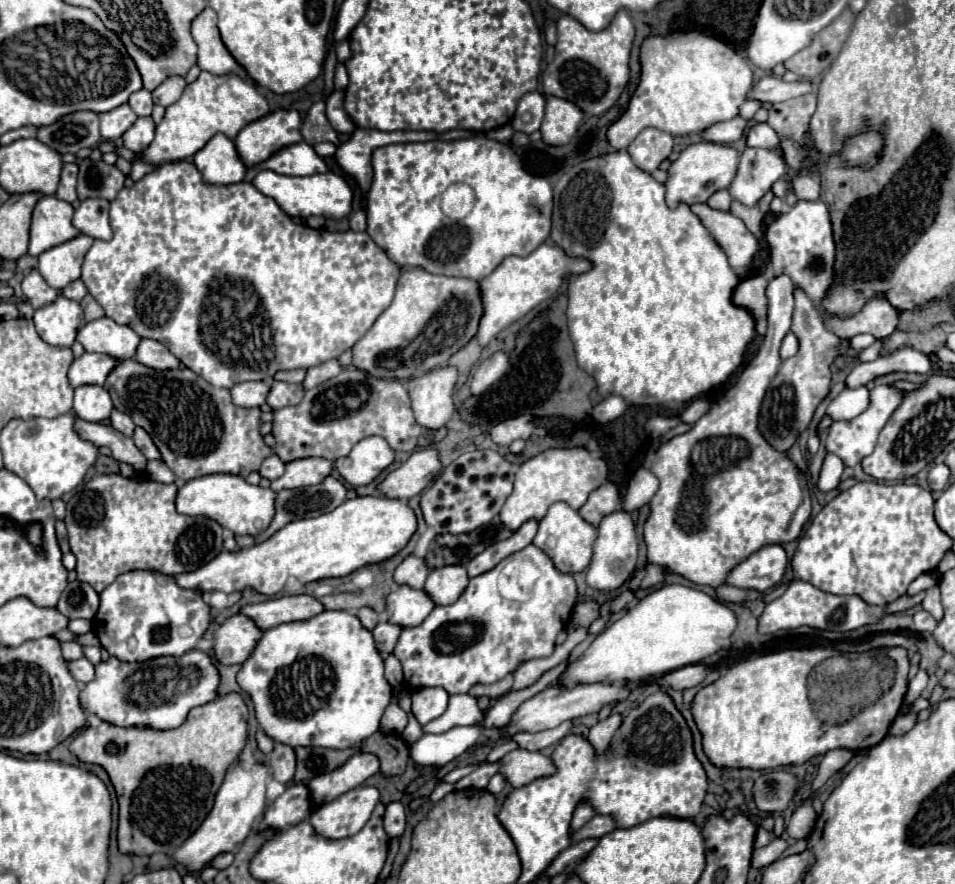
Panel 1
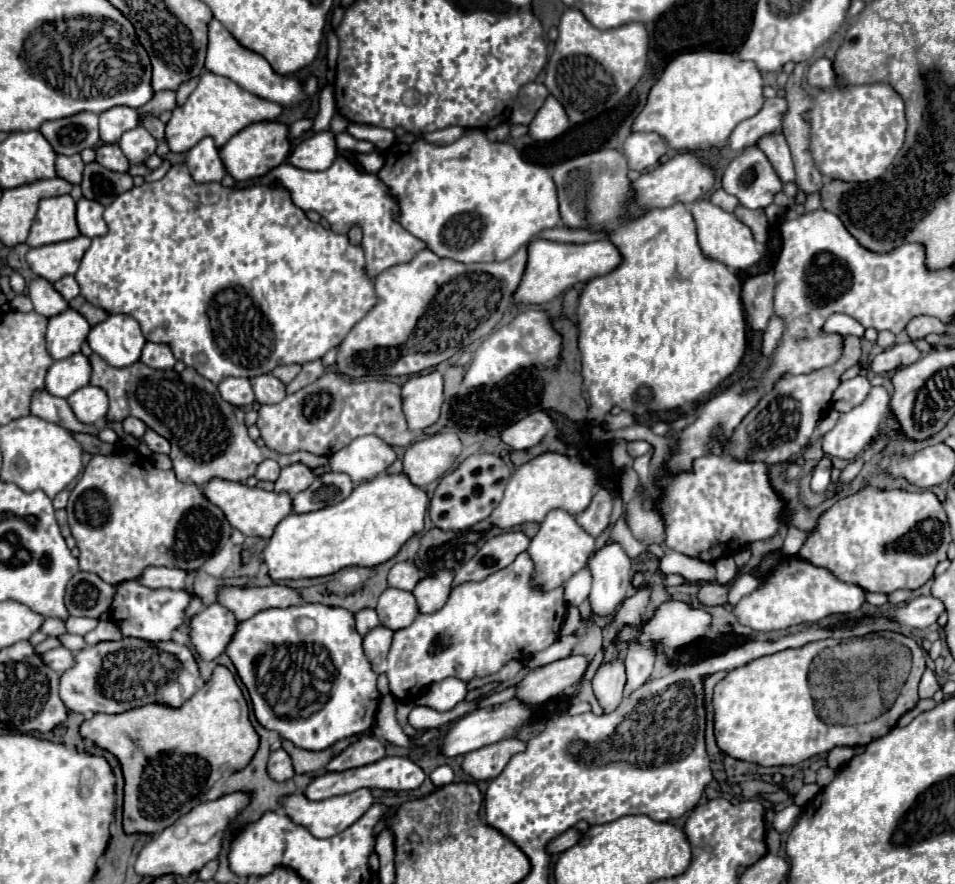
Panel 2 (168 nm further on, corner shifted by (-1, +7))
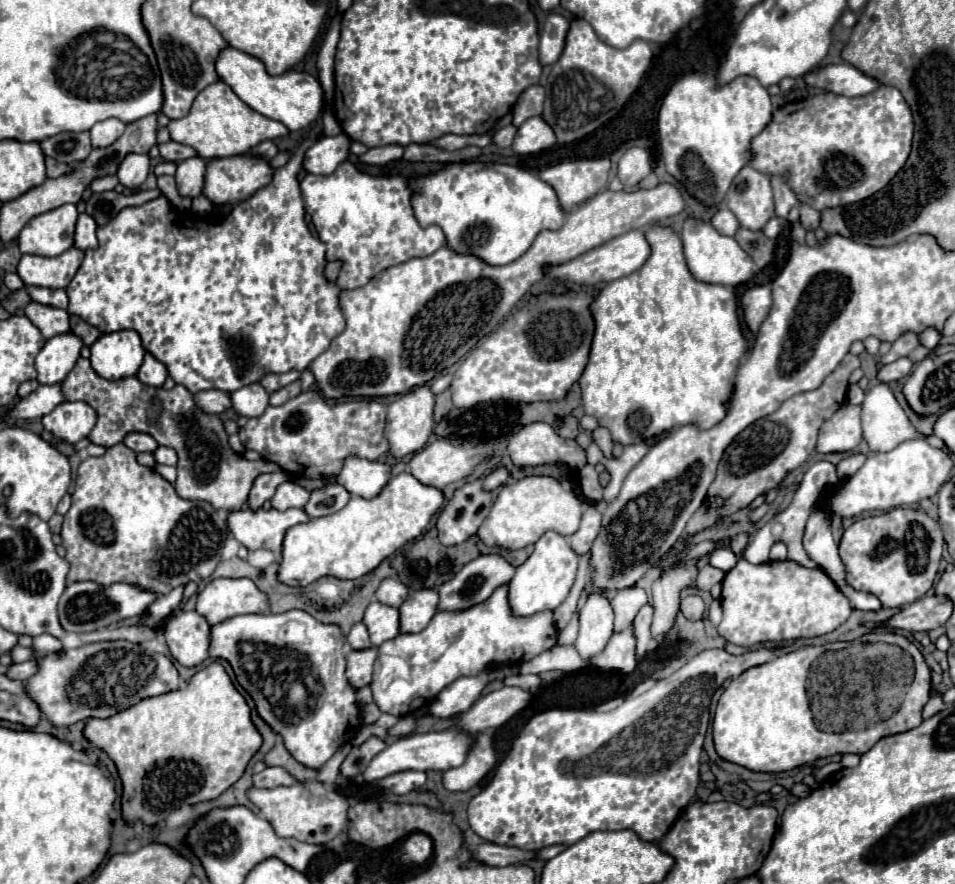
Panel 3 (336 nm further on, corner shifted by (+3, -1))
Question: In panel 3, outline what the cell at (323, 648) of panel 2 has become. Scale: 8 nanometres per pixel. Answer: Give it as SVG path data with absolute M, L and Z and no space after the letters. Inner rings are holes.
M286 611L286 613L254 613L254 615L236 615L234 619L226 619L218 625L212 625L210 627L210 647L208 647L208 655L212 659L228 659L236 677L238 677L238 683L252 695L252 699L256 701L256 709L258 713L262 715L262 719L276 731L284 737L284 743L286 743L286 749L292 753L292 757L296 761L300 761L304 767L310 767L310 769L320 769L344 743L348 743L360 729L360 709L356 705L356 691L350 687L350 683L346 683L346 657L342 655L342 643L344 643L344 635L340 631L338 625L324 625L320 621L316 621L312 615L308 615L306 611ZM292 625L298 625L298 631L292 633Z

